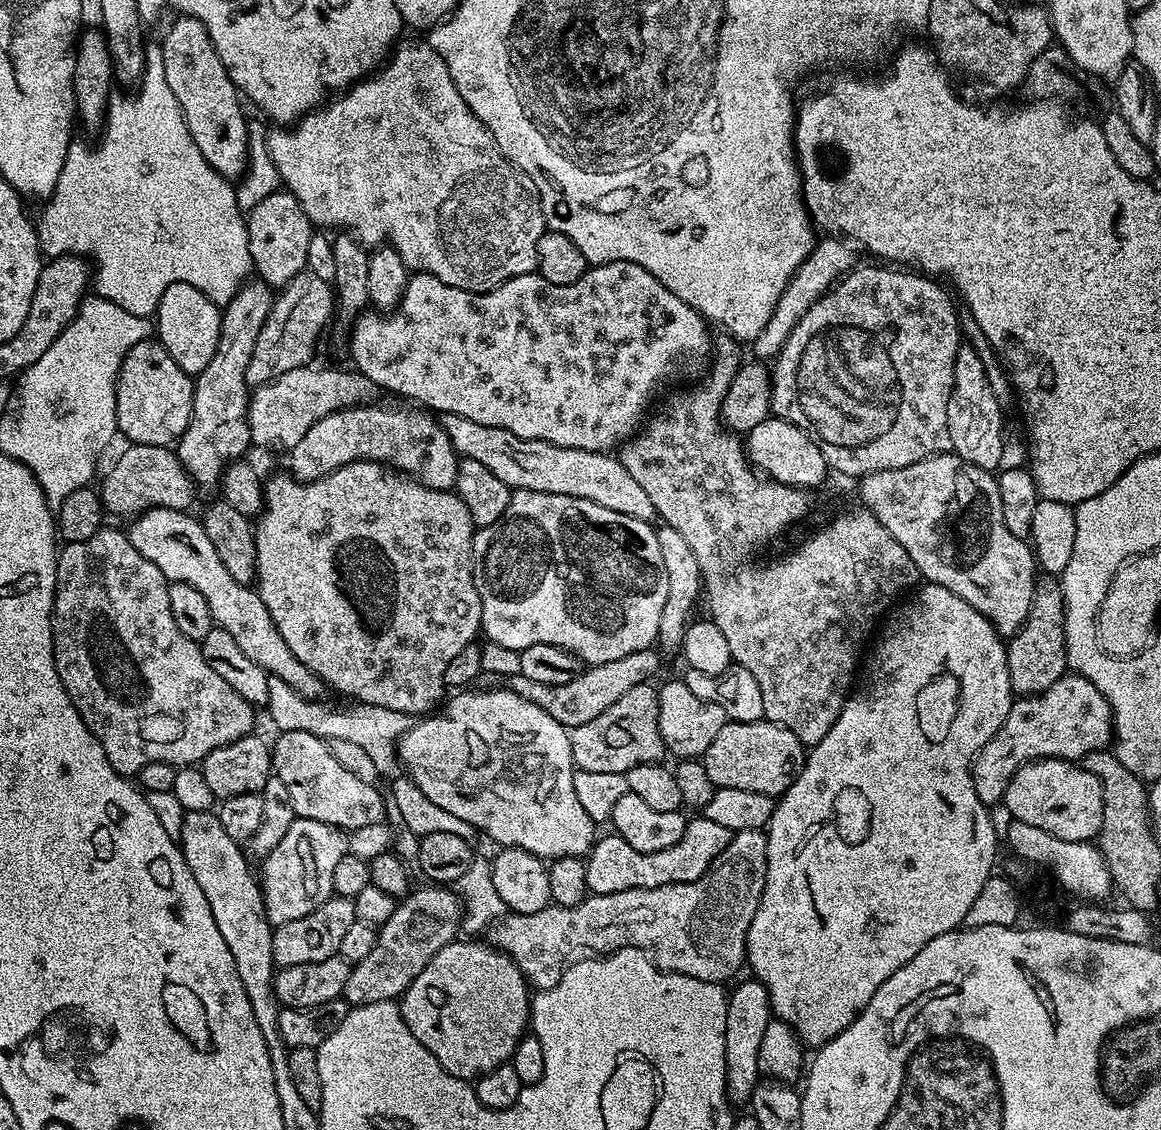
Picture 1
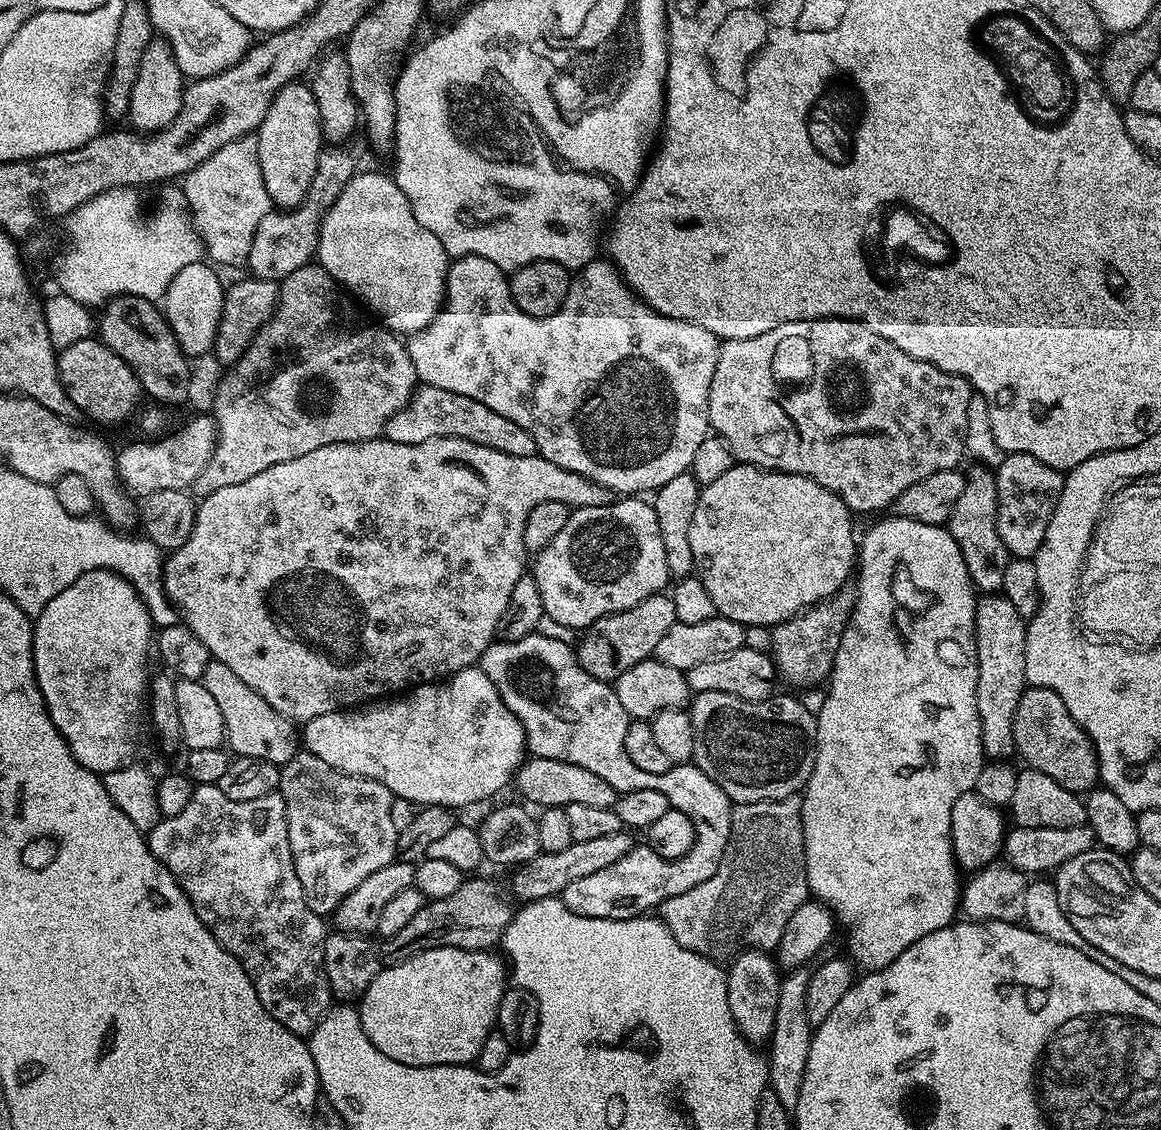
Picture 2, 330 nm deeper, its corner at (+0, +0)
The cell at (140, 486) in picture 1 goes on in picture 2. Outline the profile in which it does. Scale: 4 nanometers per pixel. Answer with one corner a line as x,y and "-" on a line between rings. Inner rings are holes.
309,262
294,270
294,274
279,281
279,286
280,297
272,316
256,331
242,358
225,371
228,373
216,388
220,405
215,415
224,416
224,424
222,420
210,462
196,479
197,497
222,490
222,486
238,486
238,482
246,482
246,478
254,478
254,474
262,474
262,470
270,470
278,462
302,458
302,454
310,454
318,446
375,440
383,433
388,419
408,405
418,387
407,343
379,323
371,324
319,263

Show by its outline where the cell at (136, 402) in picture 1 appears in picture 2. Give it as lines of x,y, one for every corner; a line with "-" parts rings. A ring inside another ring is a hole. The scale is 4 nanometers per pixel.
99,338
79,340
66,346
56,361
60,385
66,390
70,402
84,415
100,424
116,424
124,420
142,400
142,389
138,378
128,363
114,350
110,350

